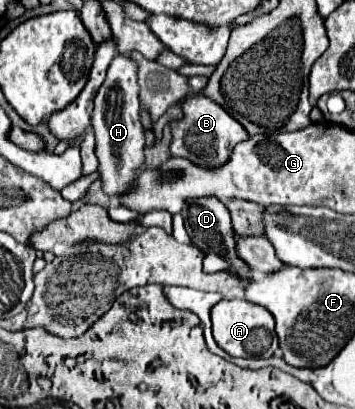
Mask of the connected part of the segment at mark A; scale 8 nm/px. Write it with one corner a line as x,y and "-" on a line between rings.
222,299
212,309
212,335
216,343
230,353
232,357
260,357
270,355
276,351
276,331
274,331
274,317
268,309
254,305
244,299

